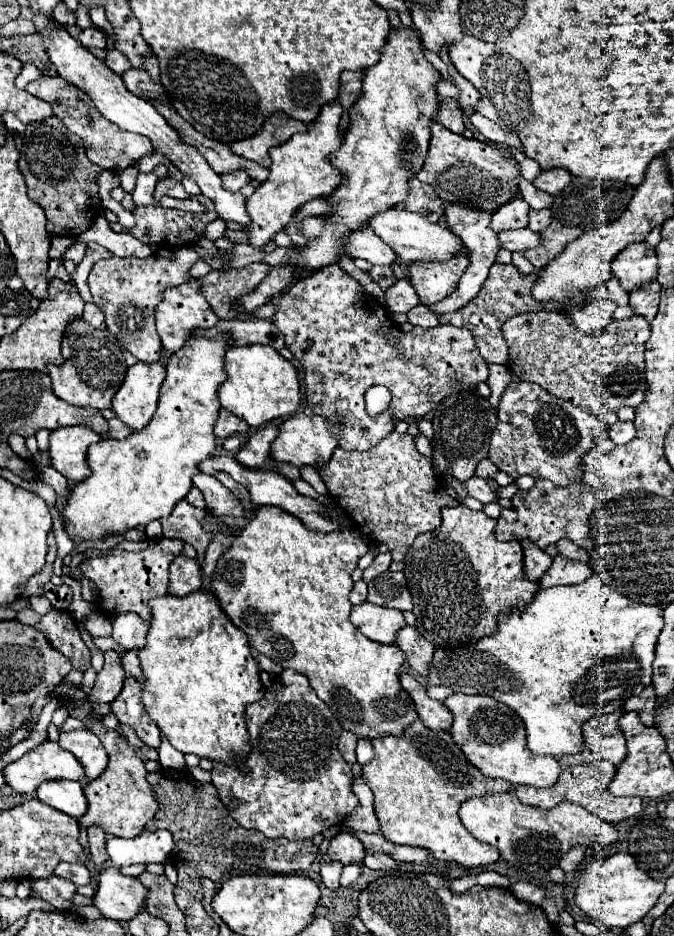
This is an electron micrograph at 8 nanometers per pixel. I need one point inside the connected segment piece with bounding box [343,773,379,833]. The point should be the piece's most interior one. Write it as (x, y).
(362, 818)

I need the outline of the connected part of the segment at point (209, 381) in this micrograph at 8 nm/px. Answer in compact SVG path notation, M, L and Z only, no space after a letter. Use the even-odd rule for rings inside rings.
M195 335L187 339L187 343L171 355L167 363L167 377L161 385L161 395L157 403L157 411L153 419L149 421L147 427L141 431L131 433L123 441L115 439L105 439L89 447L89 467L91 467L91 477L75 485L75 491L71 493L69 503L65 505L65 531L69 537L79 537L81 541L85 539L103 539L107 533L125 533L127 529L135 529L137 525L147 525L149 521L167 517L169 511L185 499L185 495L191 489L191 477L193 473L199 473L199 463L205 461L215 453L217 447L217 437L213 433L213 425L219 415L219 395L217 389L219 385L227 379L225 373L225 353L231 347L227 335L215 335L215 337L205 337L205 335Z

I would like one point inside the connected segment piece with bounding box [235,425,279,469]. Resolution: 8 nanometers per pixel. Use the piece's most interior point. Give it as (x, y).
(252, 454)

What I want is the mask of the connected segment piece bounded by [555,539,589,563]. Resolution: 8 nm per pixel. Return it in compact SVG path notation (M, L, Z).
M559 539L555 545L557 545L559 553L565 555L567 559L575 559L575 561L589 563L589 555L585 553L585 549L581 549L579 545L575 545L573 541L569 541L569 539Z

